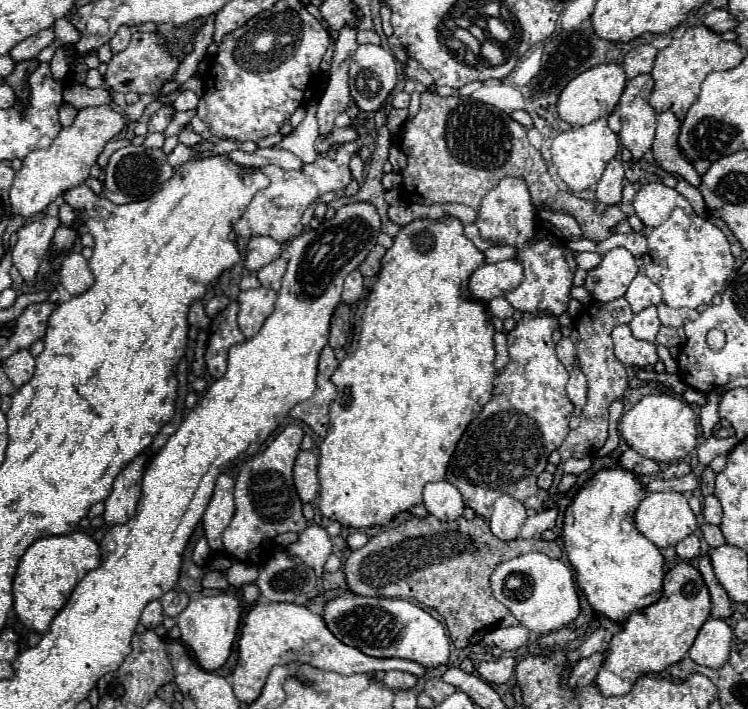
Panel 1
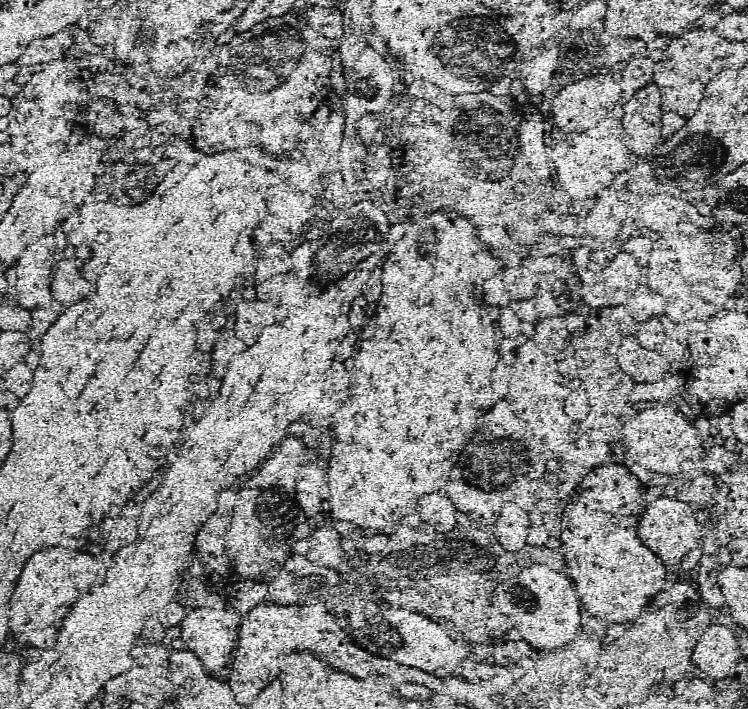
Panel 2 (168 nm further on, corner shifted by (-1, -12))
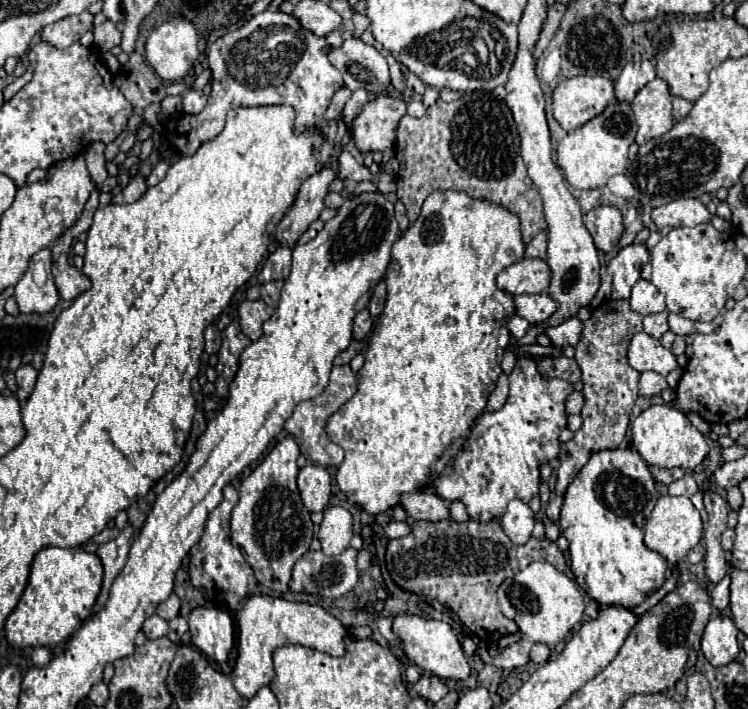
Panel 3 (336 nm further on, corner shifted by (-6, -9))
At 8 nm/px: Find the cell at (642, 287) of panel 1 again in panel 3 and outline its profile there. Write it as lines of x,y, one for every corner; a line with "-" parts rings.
639,279
633,289
631,289
631,309
641,313
641,315
651,315
651,313
661,313
665,311
665,295
655,289
653,283

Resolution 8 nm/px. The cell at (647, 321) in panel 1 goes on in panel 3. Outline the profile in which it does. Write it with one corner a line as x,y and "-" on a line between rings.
661,311
661,313
655,313
655,315
645,315
645,317
643,317
645,333
651,335
651,337
655,337
655,339
661,339
663,333
669,331
667,315
669,315
669,311

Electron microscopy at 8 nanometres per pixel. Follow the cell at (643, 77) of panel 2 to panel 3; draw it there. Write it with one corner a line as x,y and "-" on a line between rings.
649,61
627,63
615,81
615,95
621,103
631,103
639,89
643,89
649,81
655,79
655,67

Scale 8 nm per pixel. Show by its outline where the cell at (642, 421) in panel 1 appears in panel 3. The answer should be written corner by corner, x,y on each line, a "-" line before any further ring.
651,405
631,423
631,445
645,459
647,465
661,469
695,469
709,453
707,439
691,425
685,413
669,405

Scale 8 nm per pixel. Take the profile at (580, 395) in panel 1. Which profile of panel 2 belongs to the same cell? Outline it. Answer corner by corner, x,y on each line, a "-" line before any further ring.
576,388
576,390
568,396
564,410
566,410
570,422
576,422
576,424
580,424
580,422
588,416
590,404
588,404
588,398
584,396
584,390
582,390
582,388

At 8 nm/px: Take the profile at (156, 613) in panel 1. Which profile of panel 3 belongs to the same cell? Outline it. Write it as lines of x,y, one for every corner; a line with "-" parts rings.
151,615
143,623
143,631
145,631
147,639
159,639
159,637
165,637
168,634
169,624
159,615

